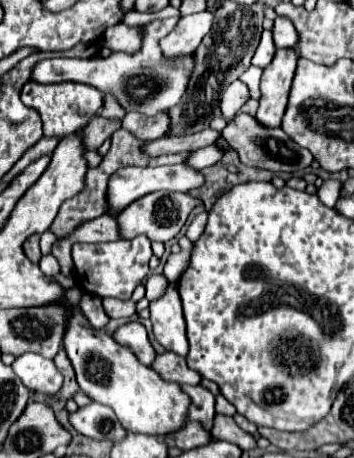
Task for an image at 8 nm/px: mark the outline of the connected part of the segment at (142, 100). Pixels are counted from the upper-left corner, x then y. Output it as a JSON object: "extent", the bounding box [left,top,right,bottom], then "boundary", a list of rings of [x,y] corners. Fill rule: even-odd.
{"extent":[30,18,194,116],"boundary":[[[166,18],[166,20],[154,20],[144,26],[144,42],[142,48],[136,54],[124,54],[124,52],[114,52],[108,58],[46,58],[40,60],[32,68],[30,80],[40,82],[40,84],[54,84],[54,82],[82,82],[98,88],[100,92],[112,92],[120,106],[124,110],[138,110],[148,116],[154,116],[158,112],[170,110],[172,106],[178,104],[182,92],[188,86],[188,78],[194,66],[194,58],[186,56],[180,60],[166,60],[164,54],[160,52],[160,38],[166,36],[172,28],[176,26],[176,18]],[[132,80],[140,80],[140,86],[132,86]]]}

